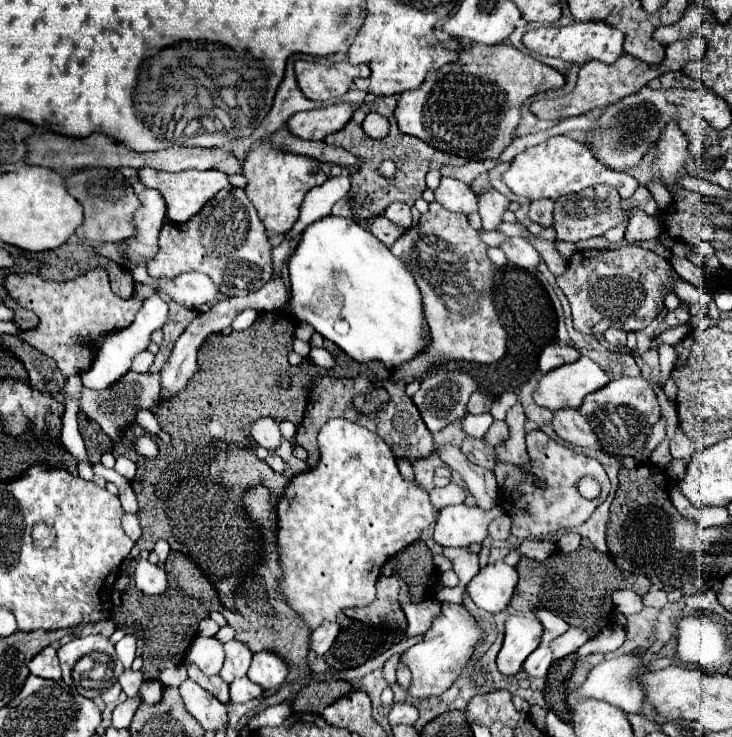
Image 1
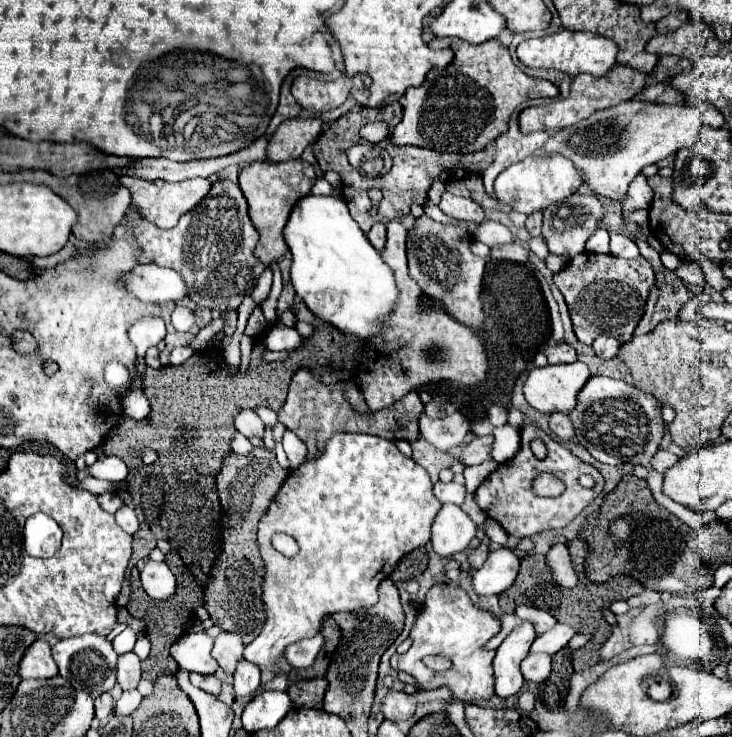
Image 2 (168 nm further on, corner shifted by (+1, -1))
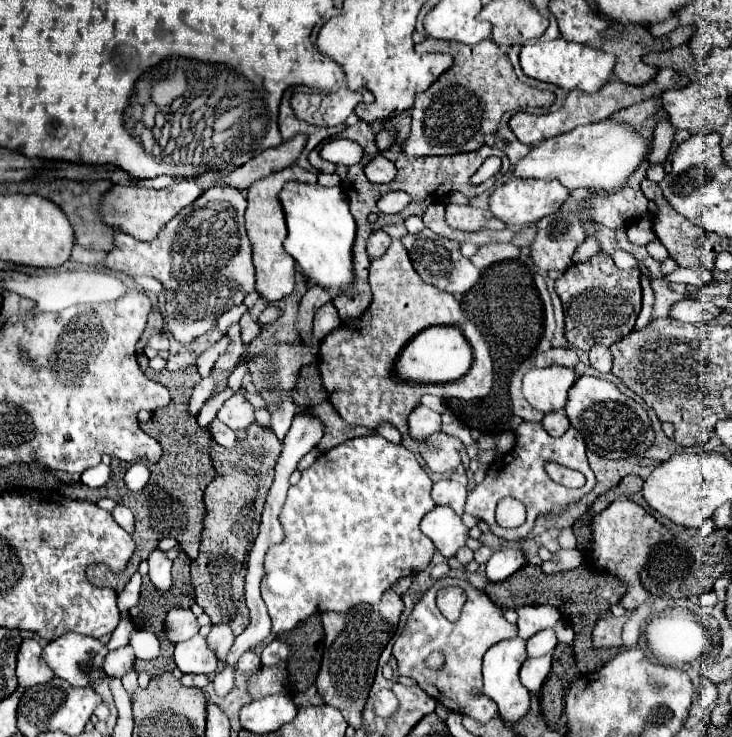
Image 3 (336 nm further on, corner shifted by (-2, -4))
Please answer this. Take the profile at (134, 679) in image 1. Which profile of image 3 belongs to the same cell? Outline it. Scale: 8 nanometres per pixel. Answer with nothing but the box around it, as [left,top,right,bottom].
[103,645,135,677]

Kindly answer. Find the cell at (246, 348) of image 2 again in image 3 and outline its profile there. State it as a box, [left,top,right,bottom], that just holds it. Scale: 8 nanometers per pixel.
[217,391,255,431]

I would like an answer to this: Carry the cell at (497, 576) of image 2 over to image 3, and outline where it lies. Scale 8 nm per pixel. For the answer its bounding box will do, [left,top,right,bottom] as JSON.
[487,547,525,583]

